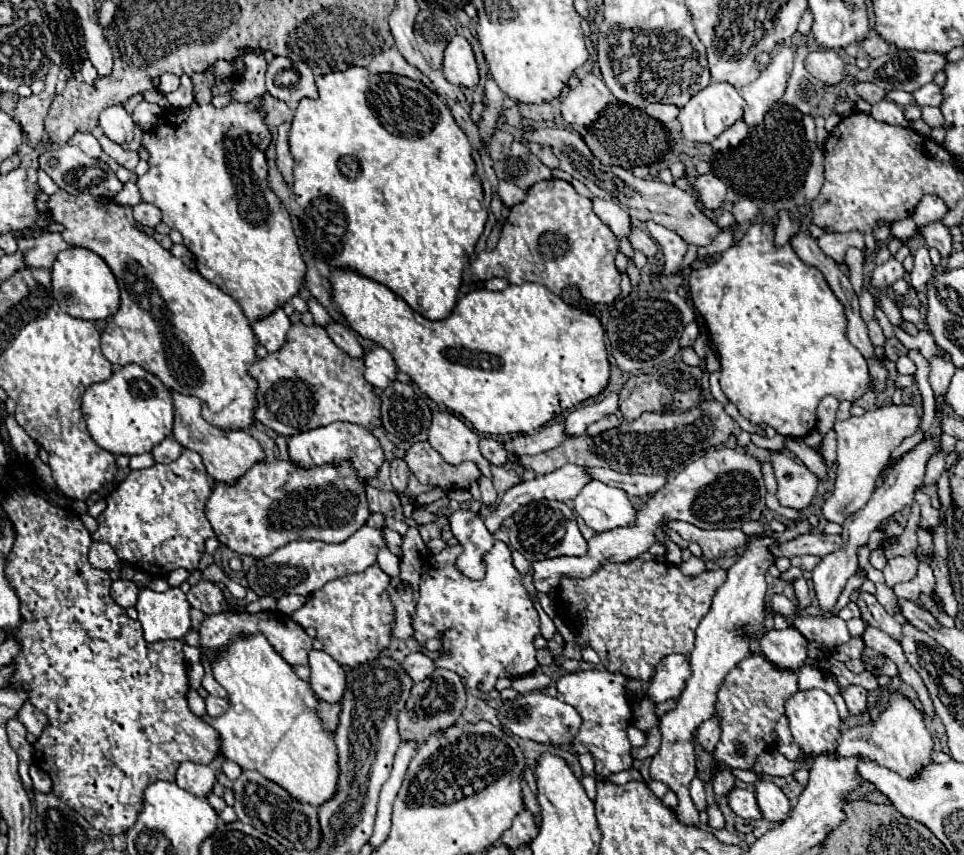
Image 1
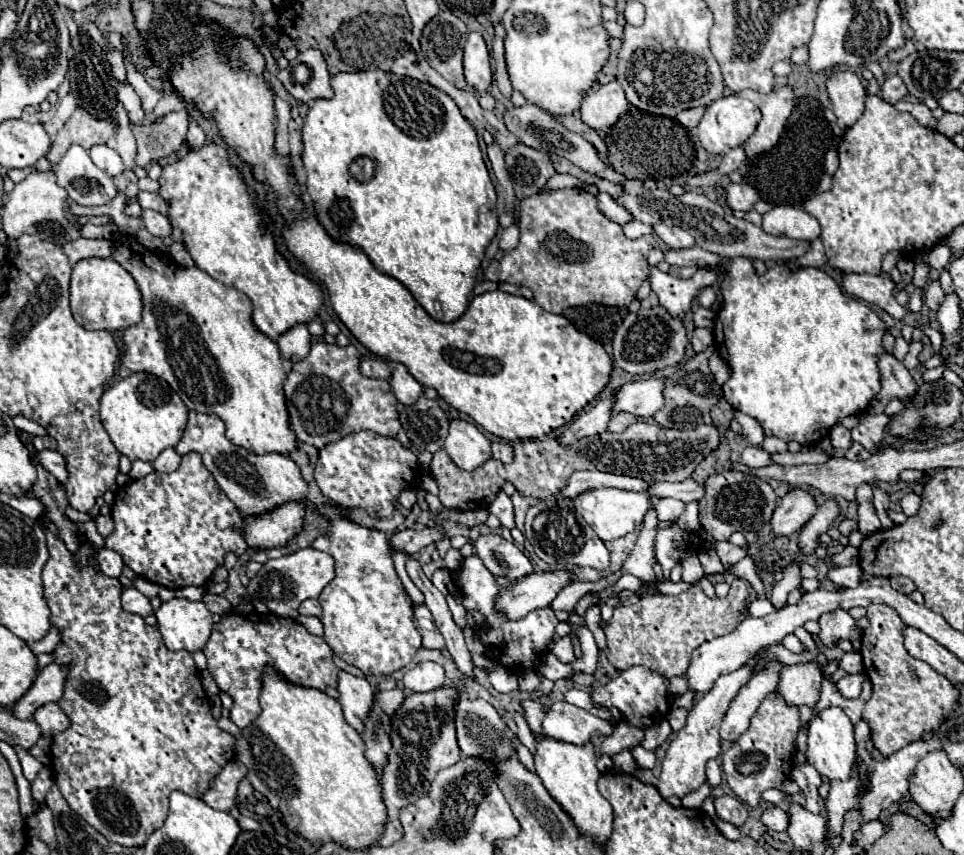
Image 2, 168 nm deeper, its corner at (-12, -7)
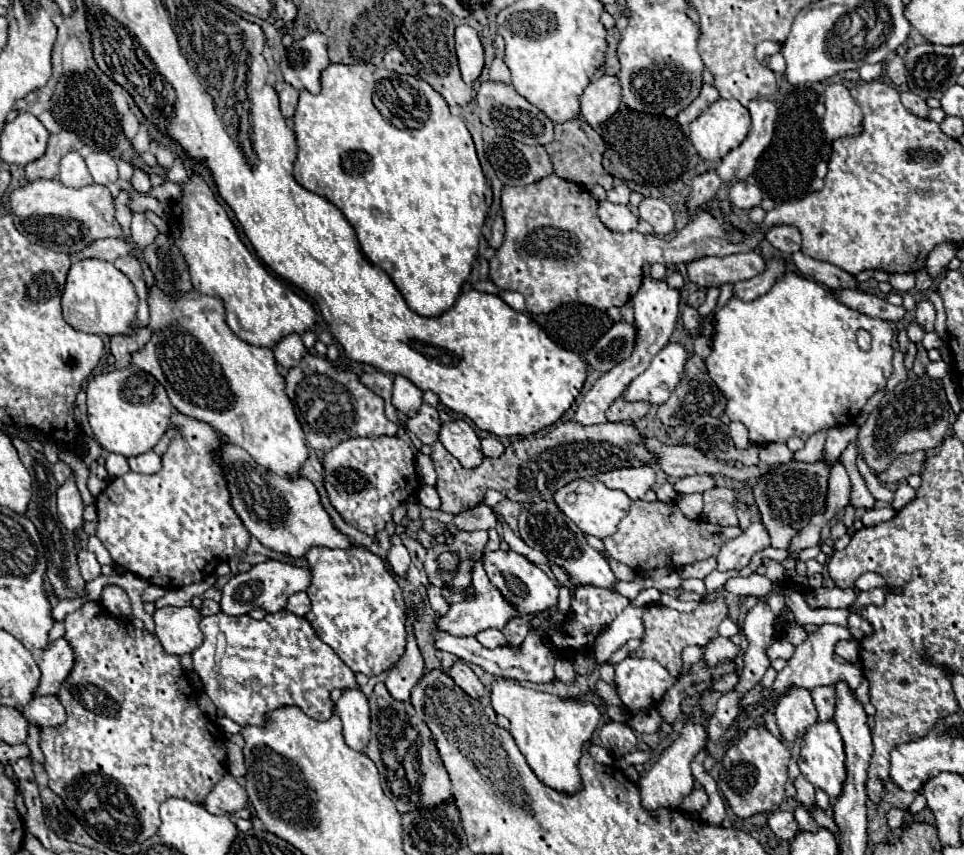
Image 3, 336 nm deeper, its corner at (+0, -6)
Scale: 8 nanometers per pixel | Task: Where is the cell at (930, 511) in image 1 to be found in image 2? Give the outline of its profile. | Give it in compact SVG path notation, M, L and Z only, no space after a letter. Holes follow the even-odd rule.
M910 492L910 494L906 494L904 498L902 498L902 511L906 516L911 517L918 513L920 509L920 496L918 494L914 494L914 492Z

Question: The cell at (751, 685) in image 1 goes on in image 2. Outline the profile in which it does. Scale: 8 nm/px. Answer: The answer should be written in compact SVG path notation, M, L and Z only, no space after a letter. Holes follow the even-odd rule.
M772 692L756 714L752 716L750 728L722 754L722 770L728 786L748 806L762 802L762 792L768 788L782 788L790 774L790 756L794 756L796 734L800 730L800 712L796 706L788 706L778 692Z

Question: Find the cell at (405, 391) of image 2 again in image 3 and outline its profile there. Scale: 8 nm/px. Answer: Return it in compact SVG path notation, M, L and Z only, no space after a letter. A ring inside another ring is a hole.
M396 375L392 385L392 405L404 415L416 415L422 405L422 391L406 377Z

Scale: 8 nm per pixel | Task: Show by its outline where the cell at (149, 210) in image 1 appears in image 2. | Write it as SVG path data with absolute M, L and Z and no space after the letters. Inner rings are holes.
M144 210L144 212L142 212L142 220L144 220L146 230L148 230L152 236L166 238L166 236L170 236L170 232L172 232L172 226L170 226L168 218L166 218L166 216L162 216L160 212Z

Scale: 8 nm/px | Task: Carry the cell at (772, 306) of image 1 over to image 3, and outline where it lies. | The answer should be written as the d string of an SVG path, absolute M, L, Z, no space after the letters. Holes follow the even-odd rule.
M792 271L786 273L766 295L754 301L732 297L716 311L712 353L706 359L706 367L712 381L724 393L724 413L730 421L744 423L752 443L768 445L786 443L792 435L806 441L820 429L852 423L866 401L886 385L886 379L892 373L892 353L890 323L846 307L830 289L824 289L820 283ZM858 329L872 335L870 351L858 347Z

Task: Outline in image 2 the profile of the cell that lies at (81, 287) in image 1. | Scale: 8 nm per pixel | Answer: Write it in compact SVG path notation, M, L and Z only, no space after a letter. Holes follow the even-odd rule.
M86 258L72 270L70 304L74 320L86 330L126 330L142 320L142 296L134 278L112 258Z

